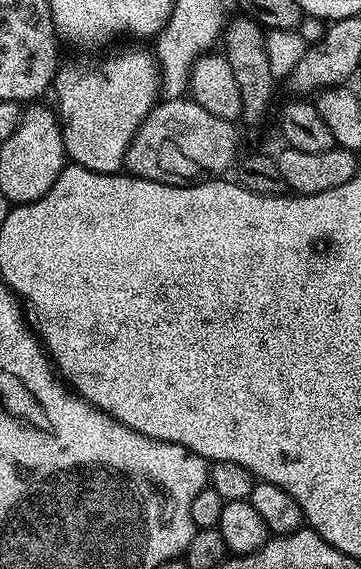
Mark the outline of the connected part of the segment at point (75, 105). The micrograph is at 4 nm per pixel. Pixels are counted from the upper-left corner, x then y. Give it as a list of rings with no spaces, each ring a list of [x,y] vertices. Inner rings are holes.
[[[137,47],[117,51],[114,55],[105,55],[102,59],[81,59],[78,63],[67,64],[66,67],[65,64],[58,66],[52,90],[57,91],[55,110],[61,124],[66,156],[76,166],[91,169],[95,173],[112,175],[120,172],[135,133],[159,102],[162,94],[161,73],[154,52],[149,49],[140,51]]]

